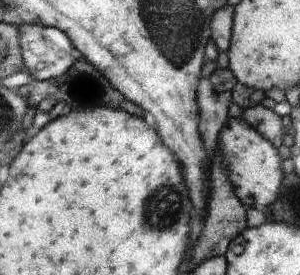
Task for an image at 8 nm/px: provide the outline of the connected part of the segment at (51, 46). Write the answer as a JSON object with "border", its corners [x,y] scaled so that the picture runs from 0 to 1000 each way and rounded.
{"border":[[[87,91],[67,98],[77,113],[70,142],[77,142],[77,182],[90,247],[110,258],[120,291],[193,287],[207,273],[220,273],[243,236],[250,236],[253,207],[243,178],[257,182],[243,142],[190,98],[157,98],[157,91]]]}

